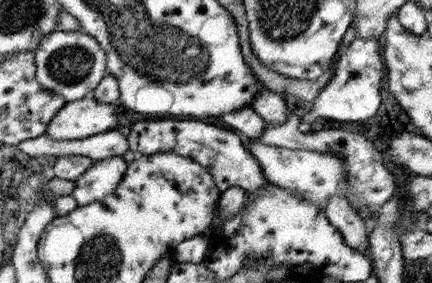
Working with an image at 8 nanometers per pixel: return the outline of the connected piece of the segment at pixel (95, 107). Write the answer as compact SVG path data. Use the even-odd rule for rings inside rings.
M93 95L68 102L52 122L48 135L55 140L81 140L113 131L117 115L113 104L99 102Z

